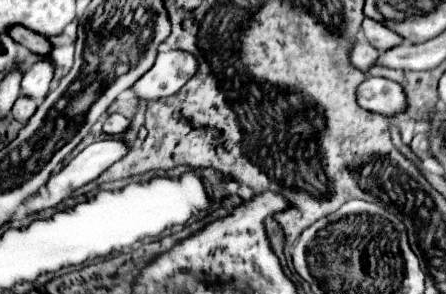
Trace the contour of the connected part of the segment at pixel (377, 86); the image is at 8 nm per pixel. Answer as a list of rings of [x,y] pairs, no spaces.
[[[366,78],[358,88],[358,104],[382,116],[398,116],[408,108],[402,86],[386,78]]]

